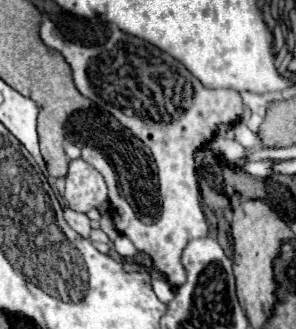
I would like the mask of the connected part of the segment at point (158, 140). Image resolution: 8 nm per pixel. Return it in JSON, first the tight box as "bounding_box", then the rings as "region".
{"bounding_box":[40,18,244,286],"region":[[[44,18],[40,26],[40,38],[44,40],[44,44],[52,50],[58,50],[72,66],[78,92],[90,98],[102,110],[108,110],[114,118],[118,118],[122,126],[132,130],[132,134],[138,136],[152,150],[152,156],[158,166],[162,216],[158,222],[150,226],[142,224],[136,218],[132,206],[120,196],[116,171],[103,154],[97,154],[100,150],[92,146],[83,146],[81,158],[91,165],[93,152],[94,166],[97,157],[97,170],[106,182],[110,210],[118,232],[130,238],[140,252],[146,252],[152,258],[154,268],[168,278],[170,286],[180,286],[186,282],[186,270],[182,266],[182,252],[186,244],[192,240],[192,236],[208,236],[208,222],[200,204],[200,186],[194,156],[208,140],[212,140],[220,124],[234,124],[240,120],[244,112],[244,102],[238,92],[204,88],[170,54],[158,50],[156,46],[136,36],[118,32],[120,30],[116,28],[108,30],[108,40],[102,48],[88,48],[66,42],[50,18]]]}

